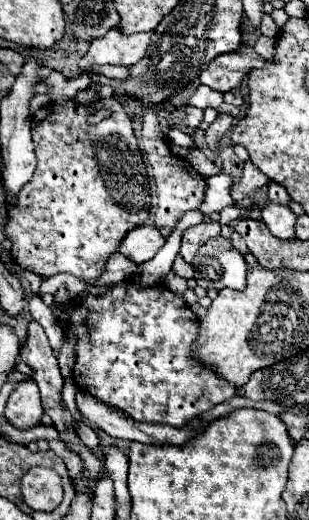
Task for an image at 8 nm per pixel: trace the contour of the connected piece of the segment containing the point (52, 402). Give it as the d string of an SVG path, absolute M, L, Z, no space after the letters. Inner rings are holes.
M35 321L29 323L27 343L25 343L23 349L21 349L21 361L25 361L29 367L35 369L33 379L35 379L35 383L39 385L39 391L41 391L43 411L53 419L53 427L59 431L59 439L67 445L67 449L73 451L73 453L77 453L77 455L83 459L83 471L81 471L81 475L85 477L85 481L87 481L87 485L89 485L89 491L95 493L95 485L97 485L97 481L103 477L103 473L101 473L101 471L103 471L103 465L101 465L101 461L91 453L91 449L81 443L81 439L77 437L77 433L75 433L75 429L73 429L73 417L71 417L69 409L65 407L65 403L63 403L63 399L61 399L63 377L61 377L61 373L59 373L57 359L55 359L53 349L51 349L51 345L49 345L49 341L47 341L47 337L45 337L45 333L43 333L43 327L41 327L39 323L35 323Z

